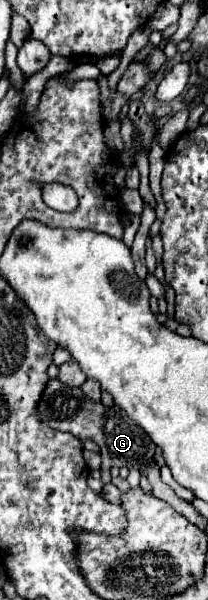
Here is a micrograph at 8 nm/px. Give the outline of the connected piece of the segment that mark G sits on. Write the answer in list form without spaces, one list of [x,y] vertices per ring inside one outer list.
[[[58,379],[48,381],[48,385],[42,391],[42,397],[38,401],[36,415],[40,417],[42,423],[50,425],[52,429],[68,431],[78,439],[96,441],[102,449],[100,471],[110,469],[110,467],[138,467],[140,469],[148,459],[154,457],[154,451],[156,451],[156,445],[152,443],[152,439],[140,427],[136,427],[136,423],[132,423],[128,419],[128,415],[124,415],[124,411],[120,411],[120,407],[114,405],[114,407],[106,409],[102,403],[90,401],[82,393],[82,389],[66,387]]]

